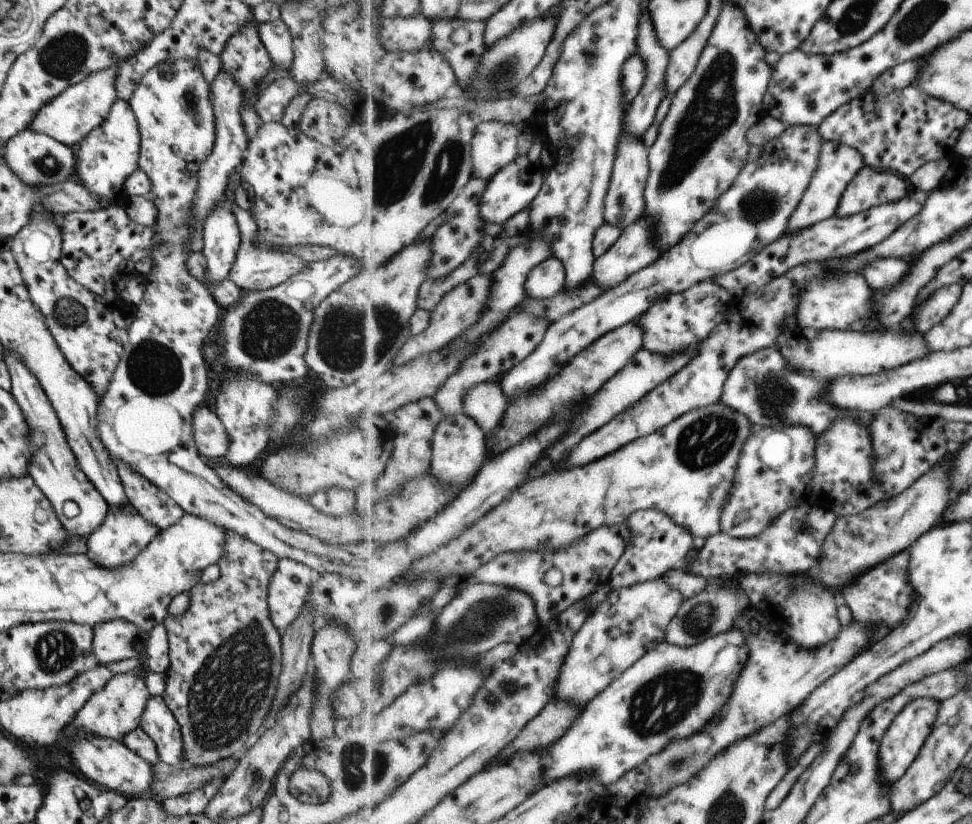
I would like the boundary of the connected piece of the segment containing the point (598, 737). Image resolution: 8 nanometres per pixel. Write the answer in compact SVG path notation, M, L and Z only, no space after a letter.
M735 627L690 647L665 641L650 650L593 698L569 732L547 750L548 754L544 759L546 777L541 787L552 780L575 775L585 775L599 781L600 785L606 784L609 787L636 766L643 765L653 754L665 750L673 741L688 739L701 732L711 722L711 718L727 704L737 680L741 678L750 650L748 644L745 644L748 642L745 636L744 630Z

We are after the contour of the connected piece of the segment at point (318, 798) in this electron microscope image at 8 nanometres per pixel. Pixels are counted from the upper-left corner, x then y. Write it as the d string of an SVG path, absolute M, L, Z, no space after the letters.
M296 768L287 782L287 791L300 803L318 807L329 796L330 787L327 777L321 772Z

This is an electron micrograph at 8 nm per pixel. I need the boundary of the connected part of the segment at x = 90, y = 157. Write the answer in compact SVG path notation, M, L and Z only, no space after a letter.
M116 98L110 106L105 120L96 129L86 134L85 138L78 144L79 149L75 153L76 165L73 174L75 176L74 180L81 183L87 190L90 190L99 198L102 198L106 202L106 206L123 206L128 200L128 197L123 195L122 184L125 178L138 168L139 143L140 134L138 133L136 118L130 109L130 104L128 101Z

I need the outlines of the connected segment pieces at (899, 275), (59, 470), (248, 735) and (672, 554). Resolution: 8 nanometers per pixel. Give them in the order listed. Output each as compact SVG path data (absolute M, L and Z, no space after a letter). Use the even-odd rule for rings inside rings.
M879 258L867 266L865 278L869 278L869 286L873 286L873 290L888 289L900 283L909 269L910 264L901 258Z
M4 350L2 361L10 376L8 391L15 399L28 428L31 454L28 458L26 473L45 495L62 527L71 535L76 534L86 538L103 522L108 511L108 504L80 469L74 454L66 443L57 415L37 380L16 355ZM67 500L75 502L79 509L77 515L72 518L65 517L61 509Z
M233 531L224 532L224 547L222 557L216 562L219 568L219 576L214 581L207 584L197 581L187 592L190 603L189 608L178 617L165 617L164 624L168 636L168 659L169 668L164 677L165 688L161 698L171 711L175 722L179 725L180 735L182 736L182 758L191 767L207 767L218 760L231 756L238 756L249 746L248 744L260 733L263 727L262 722L268 716L270 705L274 700L278 676L282 672L280 635L278 630L272 625L268 611L267 589L270 578L275 572L279 558L272 552L261 548L258 544L247 540L240 534Z
M647 509L634 512L627 523L634 534L625 554L612 572L611 588L630 587L665 576L671 569L681 569L694 546L692 532L677 524L666 512Z

